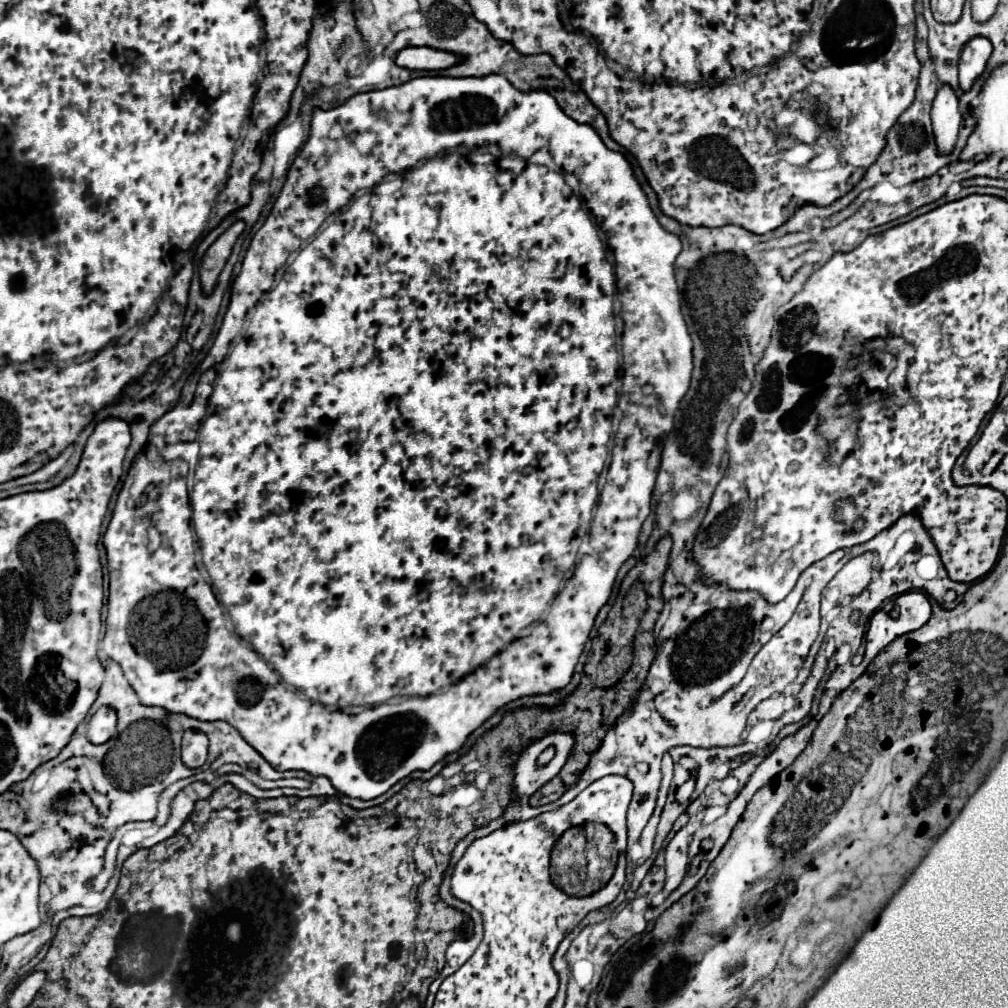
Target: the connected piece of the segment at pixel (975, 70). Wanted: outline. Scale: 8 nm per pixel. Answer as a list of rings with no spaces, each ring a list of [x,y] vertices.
[[[984,36],[968,40],[960,54],[960,88],[970,90],[974,80],[984,72],[986,62],[992,54],[992,42]]]

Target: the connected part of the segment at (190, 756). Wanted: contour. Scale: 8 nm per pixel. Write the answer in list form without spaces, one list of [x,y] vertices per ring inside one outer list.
[[[186,730],[182,738],[182,762],[188,768],[200,768],[208,756],[208,738],[200,730]]]

